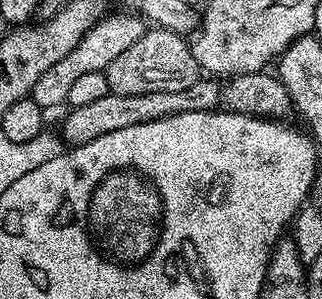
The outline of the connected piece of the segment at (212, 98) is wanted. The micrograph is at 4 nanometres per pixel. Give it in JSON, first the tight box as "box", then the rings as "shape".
{"box":[59,77,223,147],"shape":[[[209,77],[198,79],[191,89],[183,89],[175,93],[139,93],[138,95],[109,95],[94,101],[91,105],[74,107],[69,116],[61,123],[59,135],[69,147],[87,145],[87,141],[95,141],[95,137],[104,137],[107,133],[115,133],[119,129],[127,129],[130,125],[143,125],[147,121],[162,119],[177,113],[192,111],[211,111],[218,106],[223,91],[216,87],[214,80]]]}

